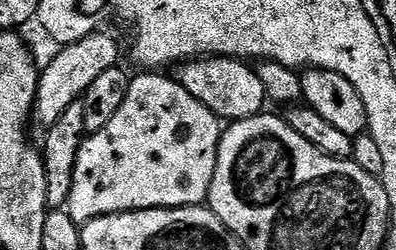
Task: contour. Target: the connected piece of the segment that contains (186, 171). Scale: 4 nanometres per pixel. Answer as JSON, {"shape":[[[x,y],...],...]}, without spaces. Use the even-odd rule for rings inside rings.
{"shape":[[[142,71],[139,74],[139,77],[135,76],[131,80],[128,95],[124,95],[124,103],[120,103],[120,111],[116,111],[116,115],[112,115],[108,127],[100,127],[100,131],[89,134],[83,140],[80,151],[76,155],[72,191],[64,209],[80,227],[87,225],[92,219],[113,213],[131,213],[137,209],[184,209],[188,205],[201,206],[210,196],[210,184],[212,183],[212,175],[216,171],[218,144],[222,138],[223,122],[204,103],[194,99],[173,76],[162,77],[166,75],[158,71]]]}

